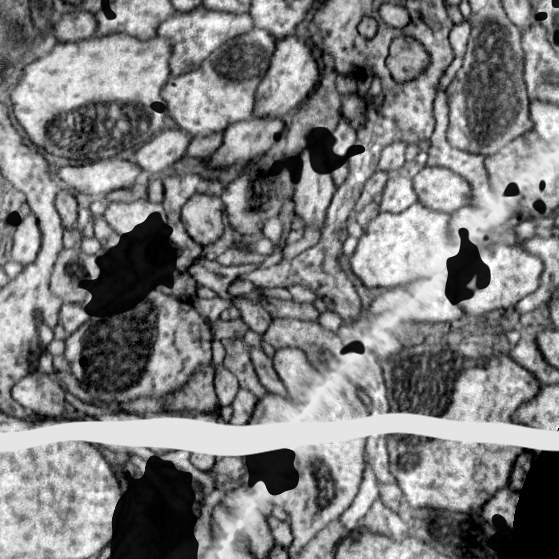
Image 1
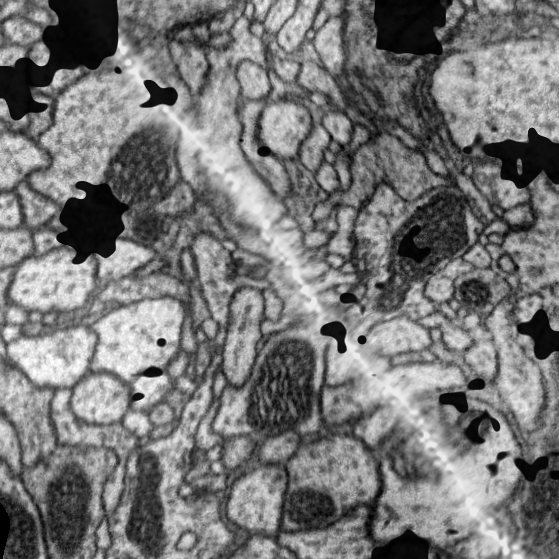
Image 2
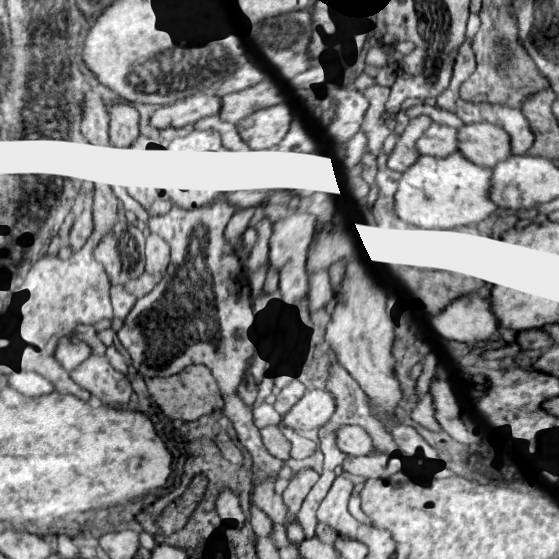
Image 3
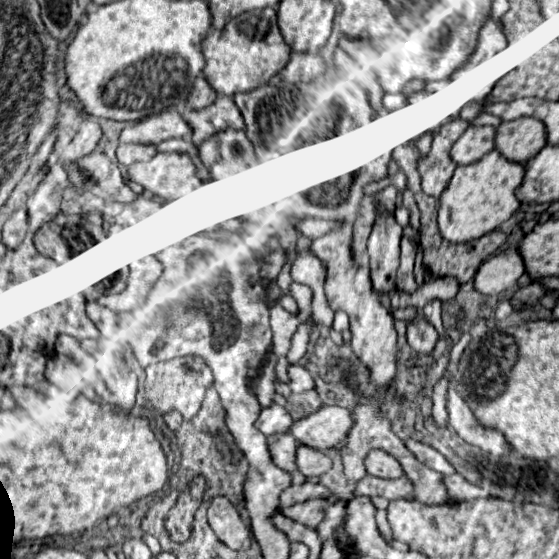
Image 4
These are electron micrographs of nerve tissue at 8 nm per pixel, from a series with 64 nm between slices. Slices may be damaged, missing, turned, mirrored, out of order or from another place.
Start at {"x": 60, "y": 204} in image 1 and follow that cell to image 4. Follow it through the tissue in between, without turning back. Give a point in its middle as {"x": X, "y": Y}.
{"x": 77, "y": 136}

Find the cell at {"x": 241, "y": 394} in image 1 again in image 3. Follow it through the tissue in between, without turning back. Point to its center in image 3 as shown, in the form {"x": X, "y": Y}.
{"x": 290, "y": 395}

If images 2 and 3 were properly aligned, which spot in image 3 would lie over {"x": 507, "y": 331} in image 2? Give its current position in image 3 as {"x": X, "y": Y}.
{"x": 104, "y": 201}

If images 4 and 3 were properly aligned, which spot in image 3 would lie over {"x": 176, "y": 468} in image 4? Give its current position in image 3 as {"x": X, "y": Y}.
{"x": 175, "y": 465}

